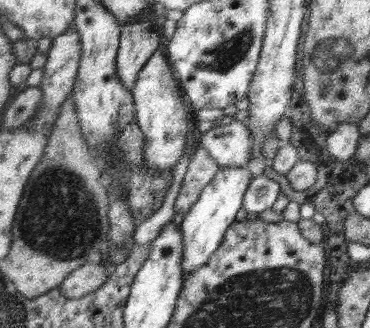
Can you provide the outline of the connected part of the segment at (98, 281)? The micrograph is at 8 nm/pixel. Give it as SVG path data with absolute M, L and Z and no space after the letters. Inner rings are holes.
M99 263L86 264L71 272L58 287L67 298L79 298L97 290L108 279L108 272Z

